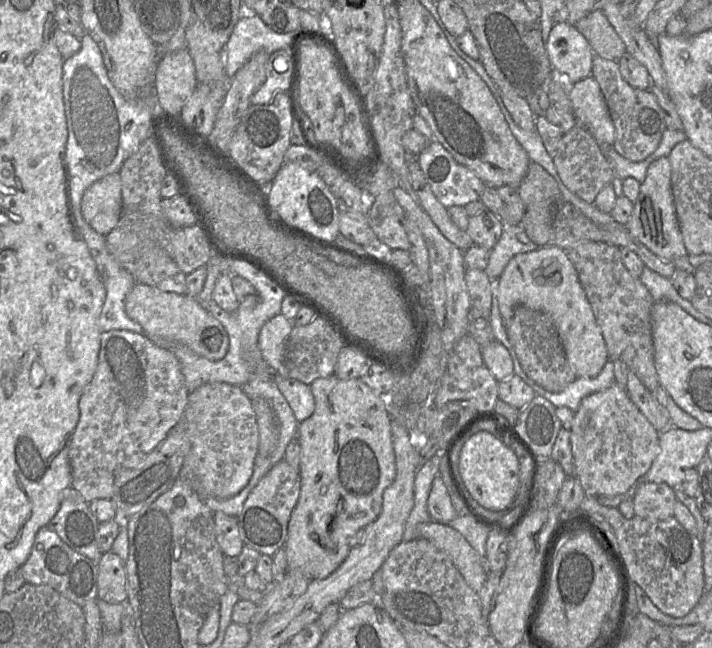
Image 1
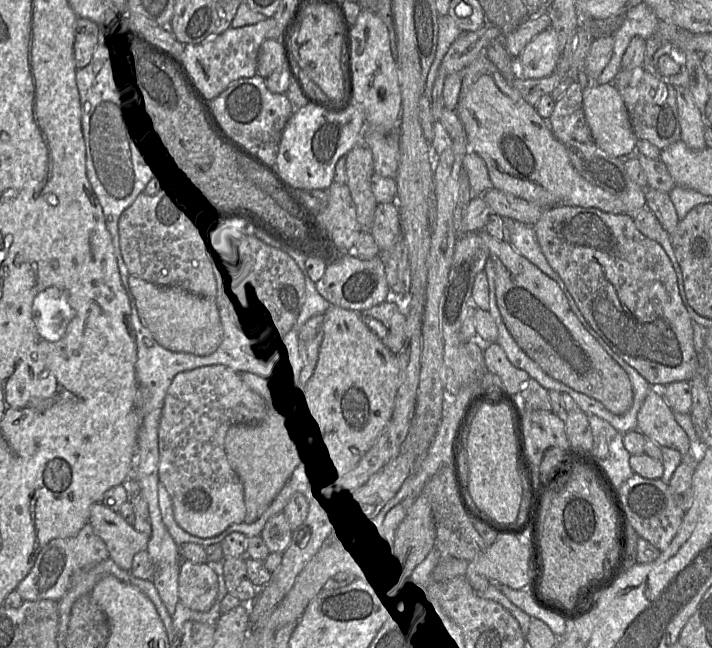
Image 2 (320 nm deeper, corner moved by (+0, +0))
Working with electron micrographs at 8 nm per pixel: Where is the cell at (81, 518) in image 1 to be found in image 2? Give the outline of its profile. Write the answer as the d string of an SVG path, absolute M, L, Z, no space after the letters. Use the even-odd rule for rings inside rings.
M101 502L91 506L88 523L92 525L94 532L105 542L110 558L124 570L130 570L135 554L147 548L149 536L136 530L133 525L125 521L119 512L106 507Z

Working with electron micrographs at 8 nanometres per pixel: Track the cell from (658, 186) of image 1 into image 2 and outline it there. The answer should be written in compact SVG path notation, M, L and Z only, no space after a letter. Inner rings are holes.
M481 53L462 71L461 91L456 113L467 134L469 150L485 161L493 188L510 193L541 207L577 206L597 208L611 214L625 213L620 198L595 186L574 168L567 147L556 138L548 120L542 118L536 106L528 103L490 61Z

